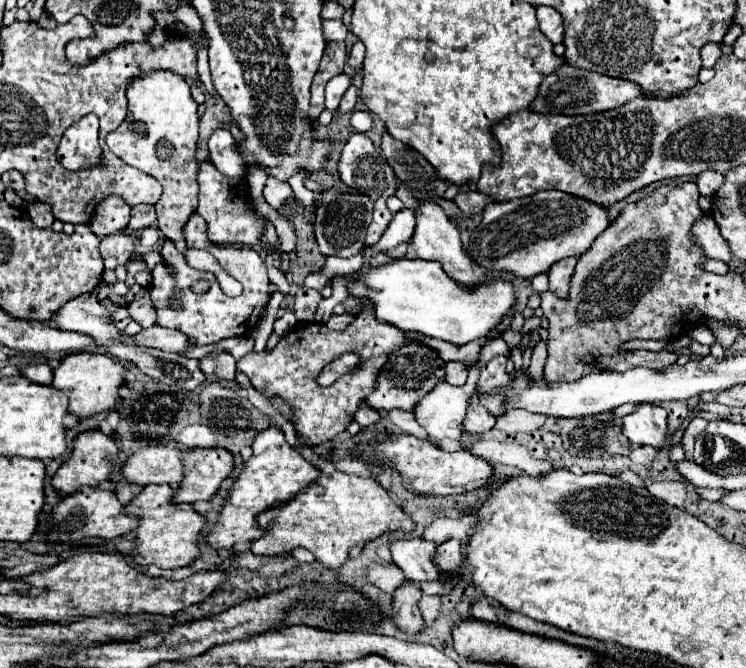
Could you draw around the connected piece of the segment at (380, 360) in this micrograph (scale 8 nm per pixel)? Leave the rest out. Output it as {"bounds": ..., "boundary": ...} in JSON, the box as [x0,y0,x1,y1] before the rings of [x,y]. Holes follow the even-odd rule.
{"bounds":[238,306,408,446],"boundary":[[[368,306],[356,316],[356,320],[344,332],[326,330],[324,324],[316,322],[296,324],[292,332],[280,338],[278,346],[272,352],[258,352],[258,354],[250,352],[242,360],[238,360],[238,370],[242,370],[250,378],[252,386],[258,392],[262,392],[268,398],[276,394],[292,406],[292,424],[296,434],[302,436],[300,444],[320,446],[346,430],[346,426],[352,422],[354,412],[358,410],[358,404],[362,404],[364,398],[376,386],[376,378],[388,354],[402,348],[406,340],[408,340],[406,334],[396,326],[378,322],[374,318],[372,306]],[[344,352],[358,354],[362,358],[362,366],[356,372],[336,380],[330,388],[320,388],[316,384],[316,376],[326,364],[330,364]]]}

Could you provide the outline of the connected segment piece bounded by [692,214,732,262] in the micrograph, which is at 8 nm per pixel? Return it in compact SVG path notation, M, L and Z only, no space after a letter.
M702 214L694 226L692 226L692 236L694 242L704 250L704 254L708 258L718 258L724 262L730 262L730 250L728 250L728 242L722 238L720 228L716 226L714 218L710 214Z

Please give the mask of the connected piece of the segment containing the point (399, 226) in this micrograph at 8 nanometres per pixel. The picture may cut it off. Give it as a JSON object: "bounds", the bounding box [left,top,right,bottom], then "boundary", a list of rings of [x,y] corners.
{"bounds":[366,210,416,256],"boundary":[[[400,210],[398,214],[394,214],[390,226],[386,228],[384,236],[380,238],[380,242],[372,248],[366,250],[368,256],[374,256],[378,252],[384,252],[386,248],[394,248],[402,242],[410,242],[412,234],[414,234],[414,226],[416,226],[416,218],[414,218],[414,212],[412,210]]]}

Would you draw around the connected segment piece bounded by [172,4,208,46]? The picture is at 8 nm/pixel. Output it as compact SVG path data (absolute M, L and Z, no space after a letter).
M182 4L174 14L172 14L176 20L180 20L180 22L184 22L188 28L192 28L192 30L196 30L198 34L200 34L200 38L206 42L206 46L208 46L208 40L206 40L206 36L204 36L204 32L202 32L202 24L200 24L200 16L196 16L196 10L190 6L190 4Z

